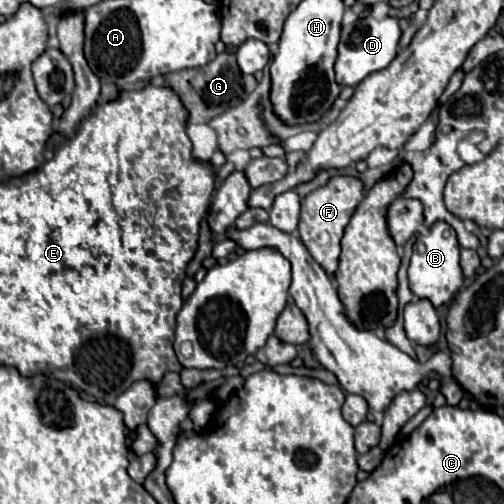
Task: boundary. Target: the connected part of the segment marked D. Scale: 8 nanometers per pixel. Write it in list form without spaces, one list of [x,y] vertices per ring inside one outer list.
[[[367,16],[367,18],[359,18],[351,26],[343,26],[341,42],[339,42],[339,56],[335,62],[337,84],[339,86],[357,86],[371,72],[377,72],[389,66],[389,62],[397,54],[399,38],[401,38],[401,26],[399,26],[399,20],[393,16],[385,16],[383,20]]]

